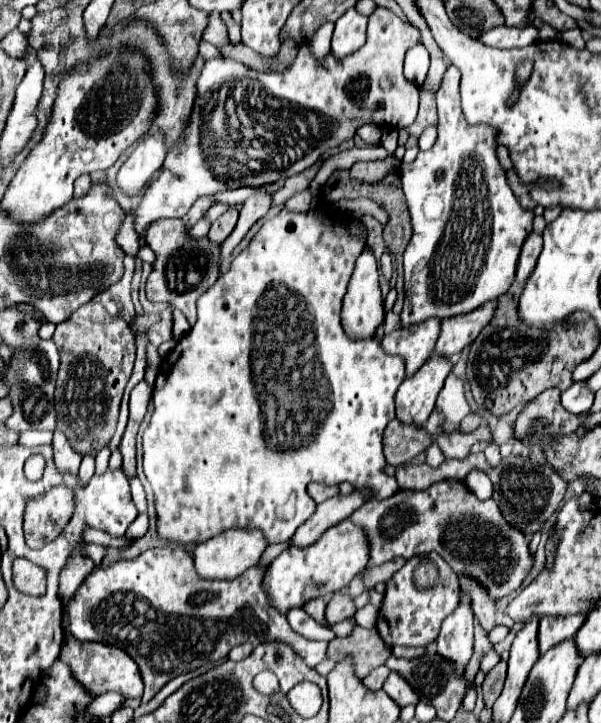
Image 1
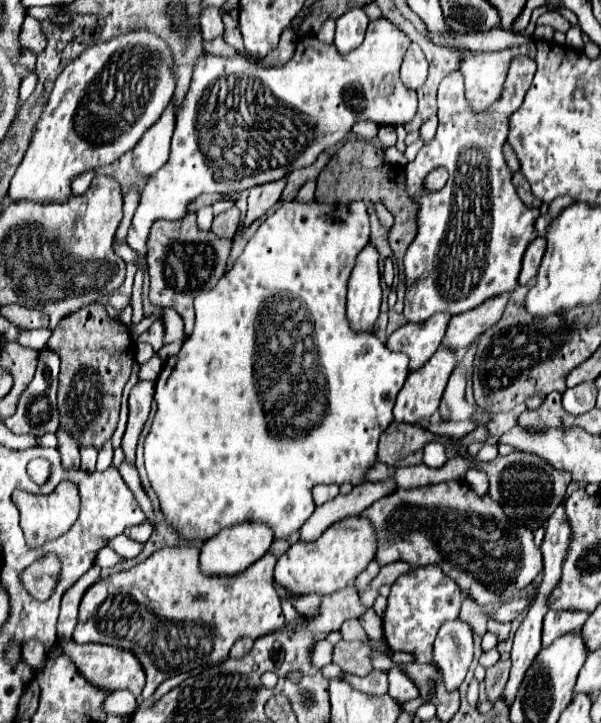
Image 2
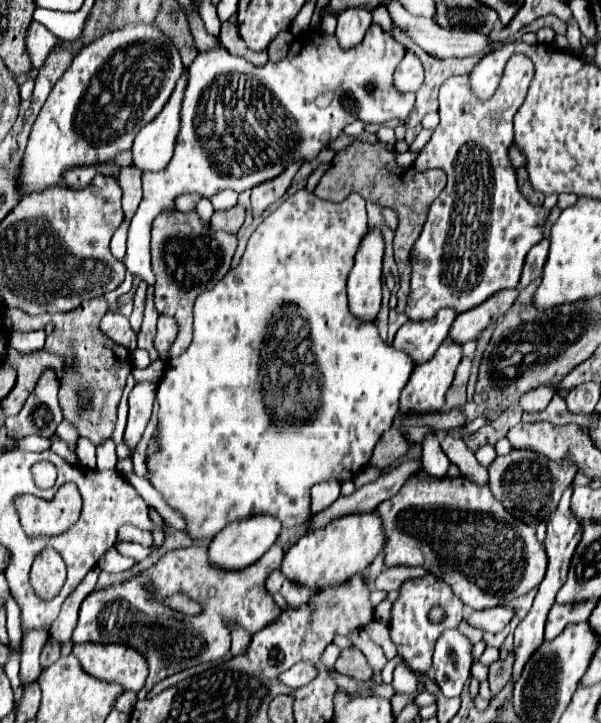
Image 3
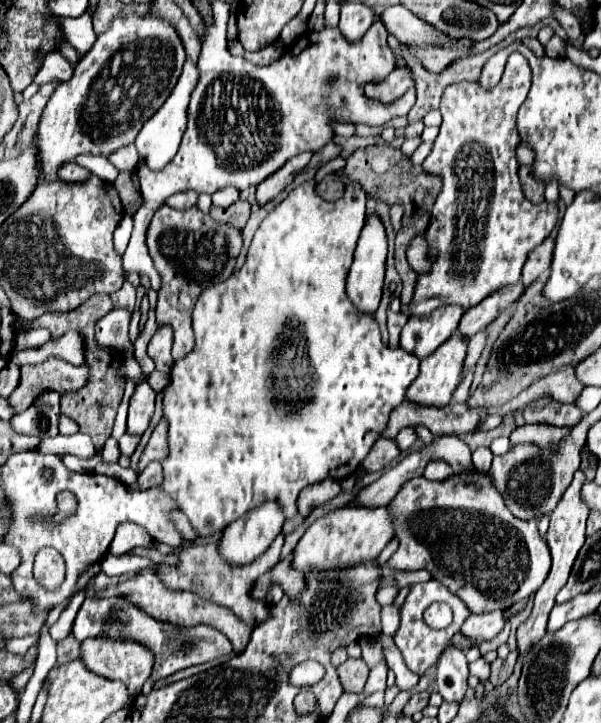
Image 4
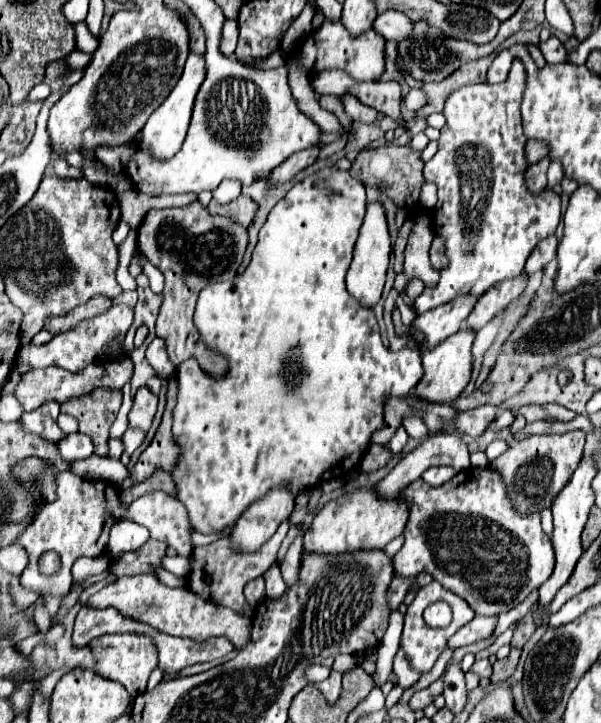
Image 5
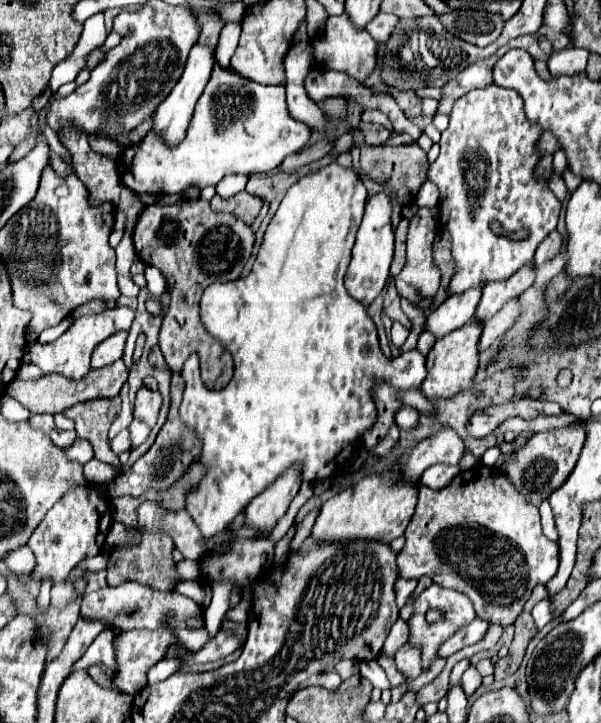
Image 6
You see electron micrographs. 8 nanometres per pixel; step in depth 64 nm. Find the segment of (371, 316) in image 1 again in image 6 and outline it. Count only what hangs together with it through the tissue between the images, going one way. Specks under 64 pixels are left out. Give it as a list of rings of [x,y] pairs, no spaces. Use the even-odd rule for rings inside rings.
[[[380,192],[374,198],[370,198],[366,202],[364,220],[358,228],[356,244],[352,248],[352,262],[348,266],[344,284],[346,284],[348,294],[356,298],[358,302],[362,302],[364,306],[370,306],[380,296],[388,278],[388,270],[390,270],[390,262],[394,254],[394,230],[390,224],[390,214],[392,214],[392,204],[386,194]]]

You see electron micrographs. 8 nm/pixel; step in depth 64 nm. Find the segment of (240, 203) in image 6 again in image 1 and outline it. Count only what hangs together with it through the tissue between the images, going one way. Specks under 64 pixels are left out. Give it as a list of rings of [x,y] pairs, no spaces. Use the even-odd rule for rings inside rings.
[[[230,208],[228,212],[224,212],[224,214],[210,226],[208,240],[214,242],[214,244],[220,244],[220,242],[234,230],[236,220],[238,220],[238,210],[236,210],[236,208]]]

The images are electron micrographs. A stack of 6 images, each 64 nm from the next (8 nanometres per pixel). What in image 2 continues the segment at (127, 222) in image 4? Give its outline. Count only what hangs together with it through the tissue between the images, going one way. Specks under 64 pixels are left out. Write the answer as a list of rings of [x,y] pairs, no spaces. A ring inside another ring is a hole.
[[[113,241],[113,248],[116,254],[126,263],[137,259],[137,254],[125,243],[116,243]]]

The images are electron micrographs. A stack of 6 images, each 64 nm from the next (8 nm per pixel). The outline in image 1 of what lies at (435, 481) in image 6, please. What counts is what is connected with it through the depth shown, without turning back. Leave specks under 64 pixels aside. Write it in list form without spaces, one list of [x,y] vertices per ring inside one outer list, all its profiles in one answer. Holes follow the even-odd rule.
[[[432,444],[432,446],[426,450],[426,462],[428,462],[432,468],[438,468],[438,466],[444,462],[444,454],[442,454],[442,450],[438,448],[438,444]]]

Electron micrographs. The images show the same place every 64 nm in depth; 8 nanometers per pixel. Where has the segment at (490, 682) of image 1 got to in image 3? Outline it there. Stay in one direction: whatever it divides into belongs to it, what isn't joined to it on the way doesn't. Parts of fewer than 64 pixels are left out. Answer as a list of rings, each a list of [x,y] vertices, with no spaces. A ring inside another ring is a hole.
[[[512,658],[508,660],[498,660],[498,666],[490,666],[490,672],[488,672],[488,684],[490,684],[490,690],[492,690],[492,696],[496,696],[508,682],[510,682],[510,676],[512,676]]]

